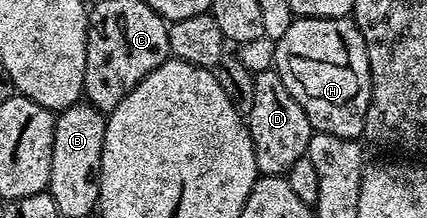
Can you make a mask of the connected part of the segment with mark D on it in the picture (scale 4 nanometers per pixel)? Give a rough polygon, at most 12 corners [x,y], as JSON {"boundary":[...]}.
{"boundary":[[276,68],[254,73],[258,174],[288,174],[315,130]]}

